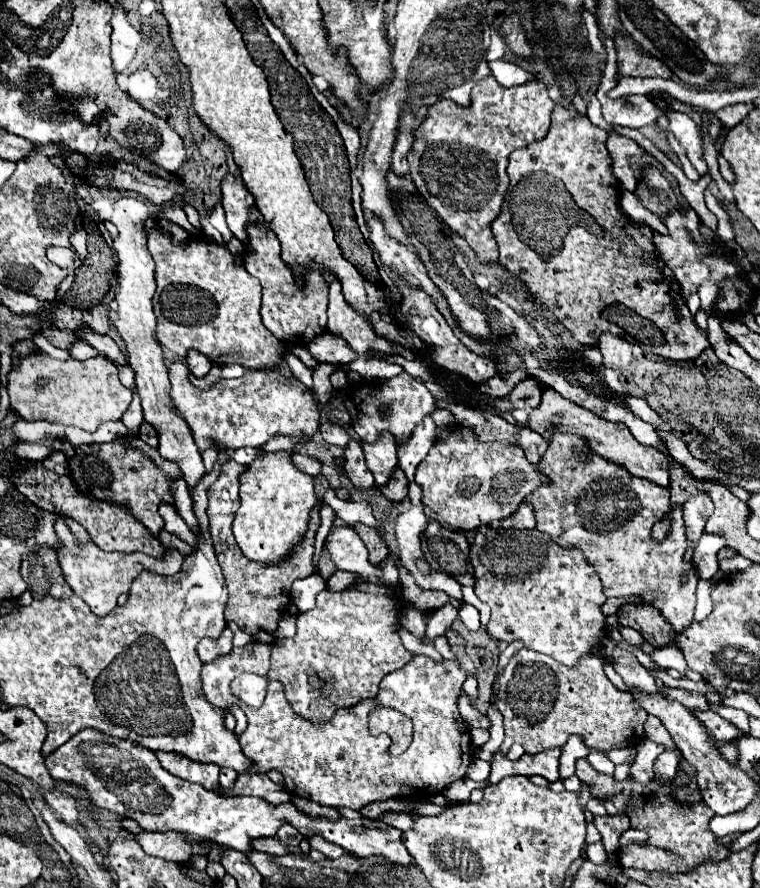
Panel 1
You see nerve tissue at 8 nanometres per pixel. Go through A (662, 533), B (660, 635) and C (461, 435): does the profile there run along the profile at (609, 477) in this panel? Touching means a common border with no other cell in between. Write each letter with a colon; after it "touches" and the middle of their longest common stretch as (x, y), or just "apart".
A: touches (656, 522)
B: touches (664, 617)
C: touches (542, 482)

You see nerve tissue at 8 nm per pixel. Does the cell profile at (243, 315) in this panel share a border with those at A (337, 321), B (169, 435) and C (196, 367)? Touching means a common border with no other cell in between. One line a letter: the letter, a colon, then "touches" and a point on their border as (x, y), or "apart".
A: apart
B: touches (155, 285)
C: touches (199, 352)

